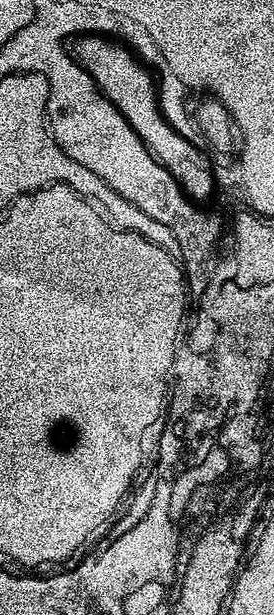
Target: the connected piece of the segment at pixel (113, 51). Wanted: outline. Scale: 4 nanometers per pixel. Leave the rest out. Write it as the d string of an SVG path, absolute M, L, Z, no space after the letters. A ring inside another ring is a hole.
M100 29L62 33L62 53L88 77L94 91L106 91L118 103L118 107L140 131L142 139L146 139L148 143L150 135L154 135L158 143L162 143L162 139L174 139L174 135L166 135L166 131L170 131L170 125L164 117L159 97L152 97L158 95L160 85L172 85L172 82L168 83L168 79L164 77L164 69L158 61L160 53L156 53L154 63L128 37Z

